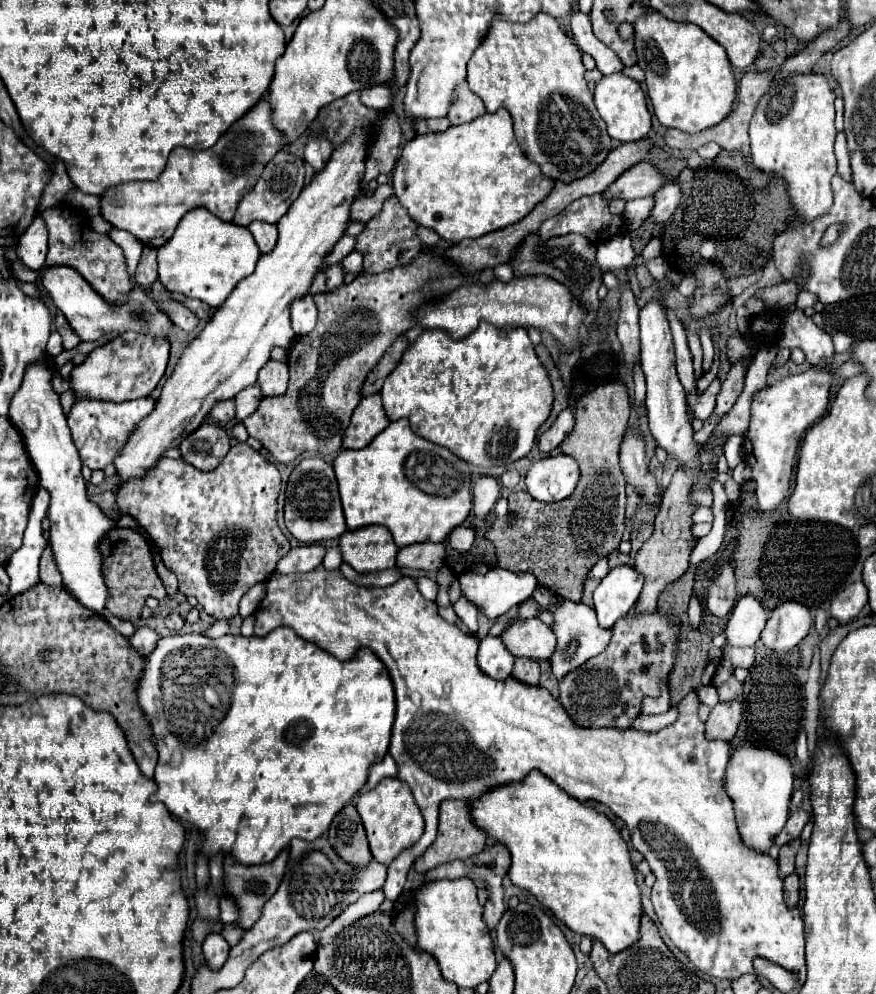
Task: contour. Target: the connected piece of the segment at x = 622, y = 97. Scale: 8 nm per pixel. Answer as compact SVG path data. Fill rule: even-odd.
M621 72L603 76L601 82L597 82L593 96L595 96L595 106L599 110L599 116L605 120L611 138L619 142L637 142L641 138L647 138L651 130L651 114L647 110L645 94L633 78L627 78Z

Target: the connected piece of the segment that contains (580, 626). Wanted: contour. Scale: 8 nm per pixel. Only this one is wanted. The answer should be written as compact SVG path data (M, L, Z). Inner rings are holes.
M539 584L533 592L533 598L537 604L545 606L551 614L553 614L553 624L551 624L551 630L555 632L555 638L557 638L557 648L553 652L553 656L549 658L549 664L551 664L551 672L553 676L561 682L569 672L577 670L579 666L583 666L589 658L601 654L605 648L607 648L607 642L611 638L611 630L605 630L597 624L597 618L595 618L595 610L585 606L583 602L575 604L567 598L561 598L553 588L549 586L543 586Z

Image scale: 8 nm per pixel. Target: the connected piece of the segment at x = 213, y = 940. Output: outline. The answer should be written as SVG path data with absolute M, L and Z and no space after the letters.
M207 934L205 942L203 942L203 954L207 964L211 964L211 968L221 968L223 962L229 958L229 944L221 934Z

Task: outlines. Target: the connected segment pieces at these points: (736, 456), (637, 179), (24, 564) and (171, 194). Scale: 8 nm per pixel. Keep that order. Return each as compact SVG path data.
M733 436L727 440L725 458L727 458L727 464L731 470L743 460L743 436Z
M639 162L639 164L631 166L627 172L623 172L623 176L619 176L619 180L615 184L611 184L611 188L607 188L607 192L603 192L603 196L607 200L621 198L627 202L633 198L653 196L665 184L667 184L667 178L661 170L657 170L649 162Z
M39 488L33 498L31 512L29 512L29 524L25 530L23 548L15 552L15 556L5 568L11 578L9 598L19 596L23 590L29 590L35 582L39 582L39 560L41 560L43 550L47 548L47 538L43 536L41 520L47 514L49 500L51 500L49 492L45 488Z
M265 94L241 120L237 120L217 142L207 150L175 148L167 160L165 170L157 180L139 180L107 188L101 196L101 216L113 226L131 232L143 244L157 248L173 236L185 212L205 206L217 218L229 222L235 216L239 200L251 192L263 168L283 150L285 136L273 126L273 112L269 96Z

